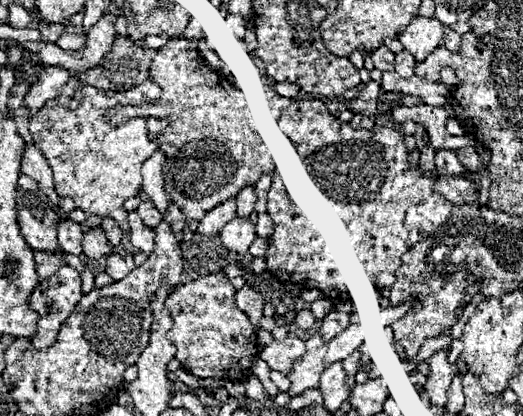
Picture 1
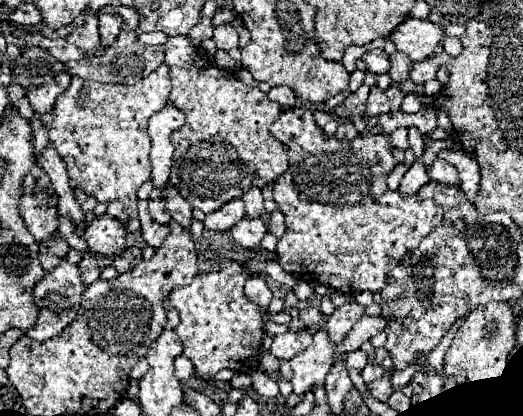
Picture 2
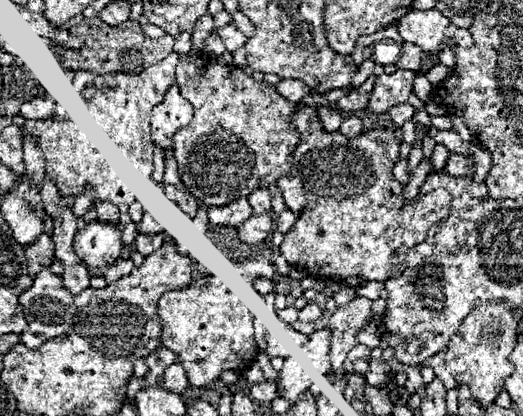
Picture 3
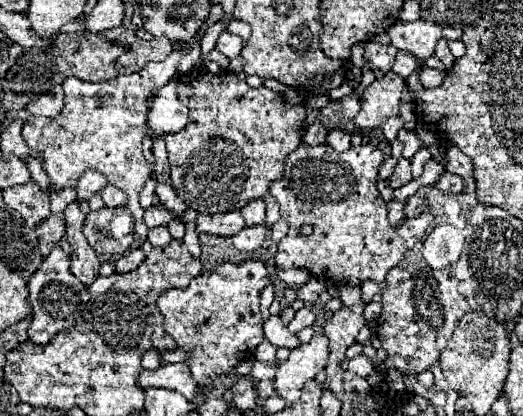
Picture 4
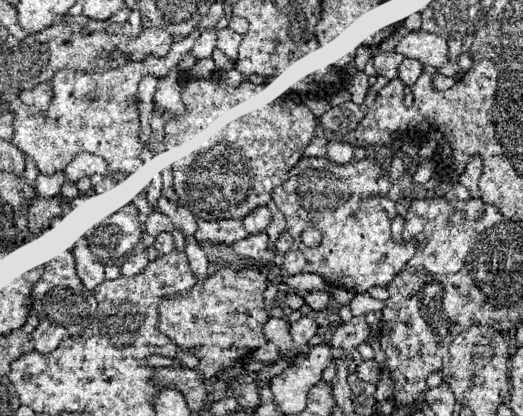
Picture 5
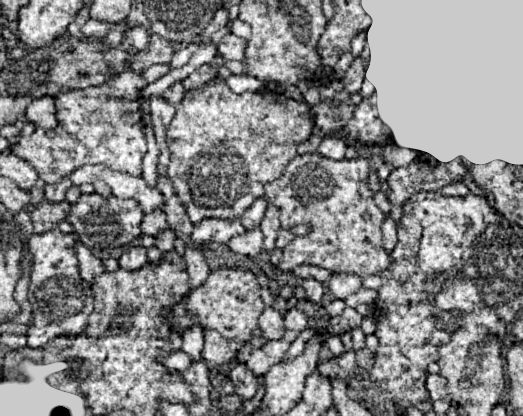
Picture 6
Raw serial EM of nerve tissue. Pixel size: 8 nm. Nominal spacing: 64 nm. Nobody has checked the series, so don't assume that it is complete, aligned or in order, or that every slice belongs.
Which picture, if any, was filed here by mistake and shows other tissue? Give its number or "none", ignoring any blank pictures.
none

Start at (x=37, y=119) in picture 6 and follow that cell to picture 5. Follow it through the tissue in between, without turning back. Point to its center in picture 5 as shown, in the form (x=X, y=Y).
(x=40, y=97)

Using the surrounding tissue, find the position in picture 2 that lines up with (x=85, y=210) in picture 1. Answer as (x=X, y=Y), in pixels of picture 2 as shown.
(x=94, y=204)

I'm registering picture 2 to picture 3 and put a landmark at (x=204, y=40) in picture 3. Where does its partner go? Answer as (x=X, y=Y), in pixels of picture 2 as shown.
(x=200, y=45)

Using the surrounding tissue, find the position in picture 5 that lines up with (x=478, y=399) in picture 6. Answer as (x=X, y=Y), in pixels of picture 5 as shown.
(x=481, y=404)

